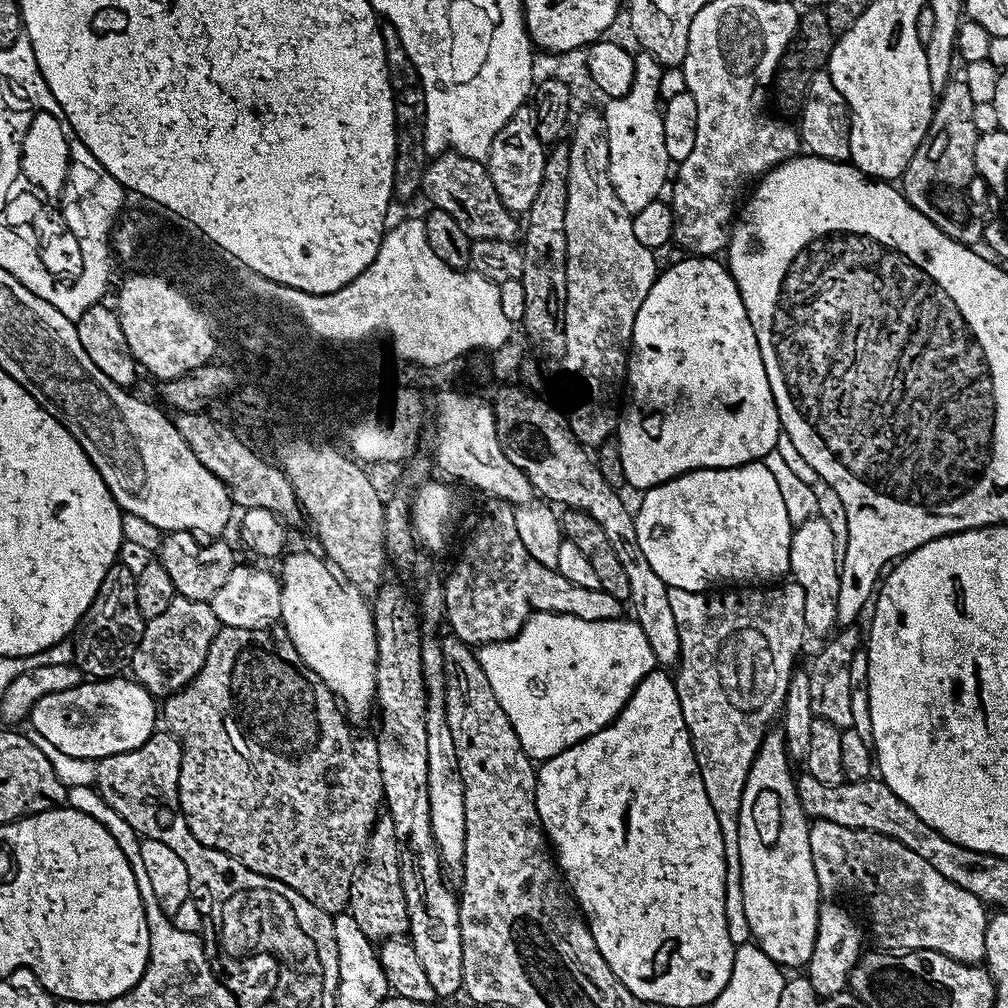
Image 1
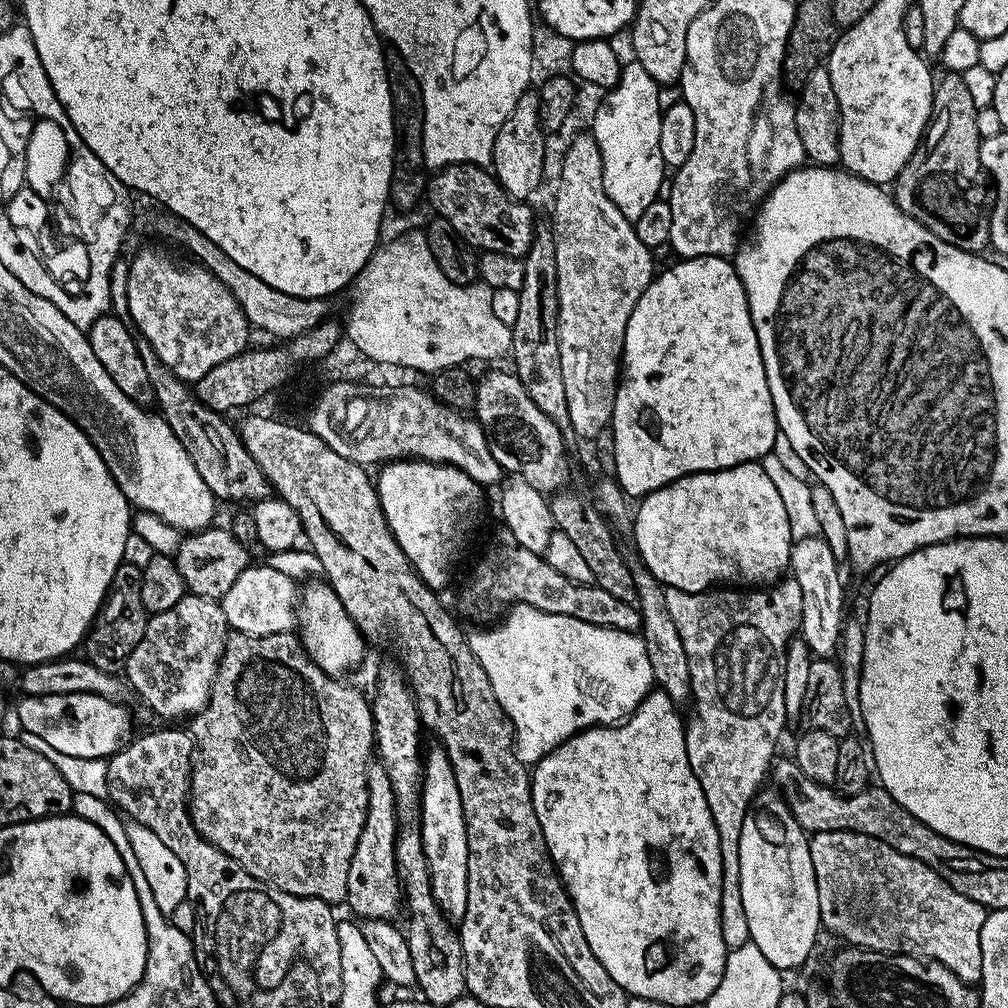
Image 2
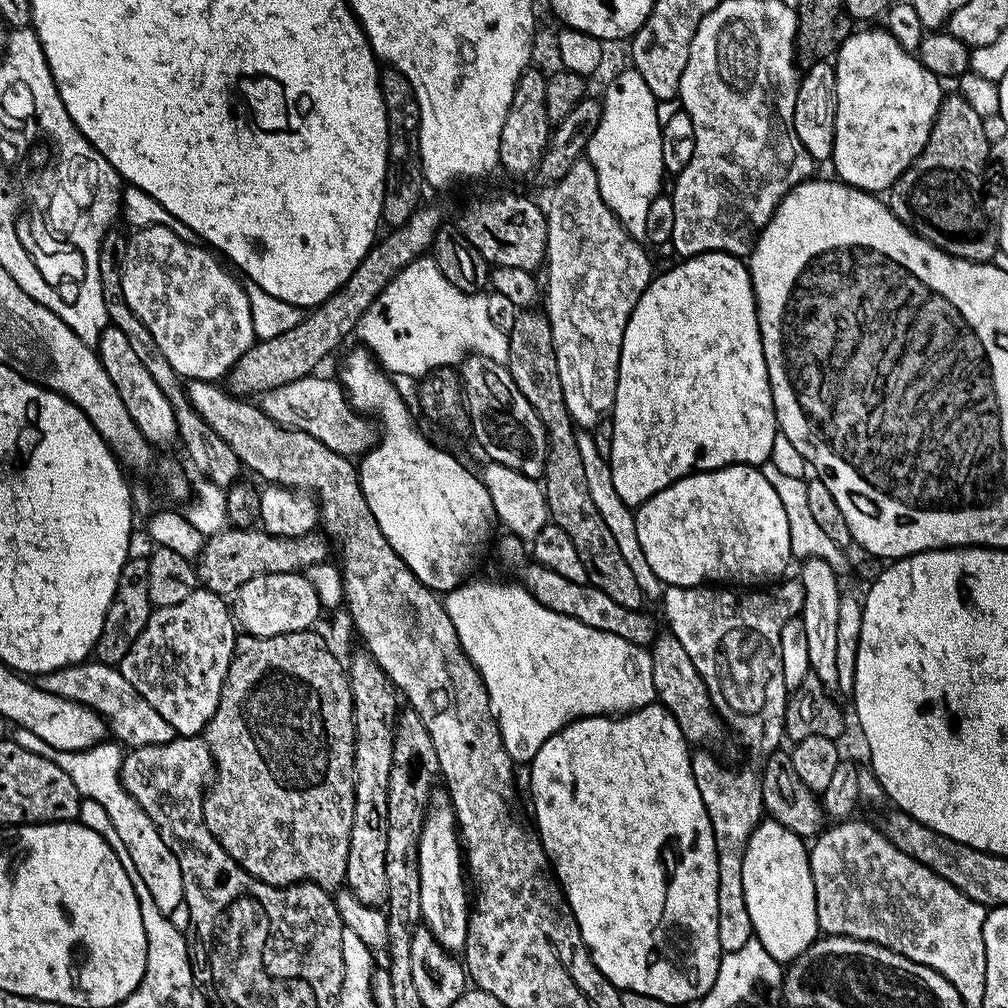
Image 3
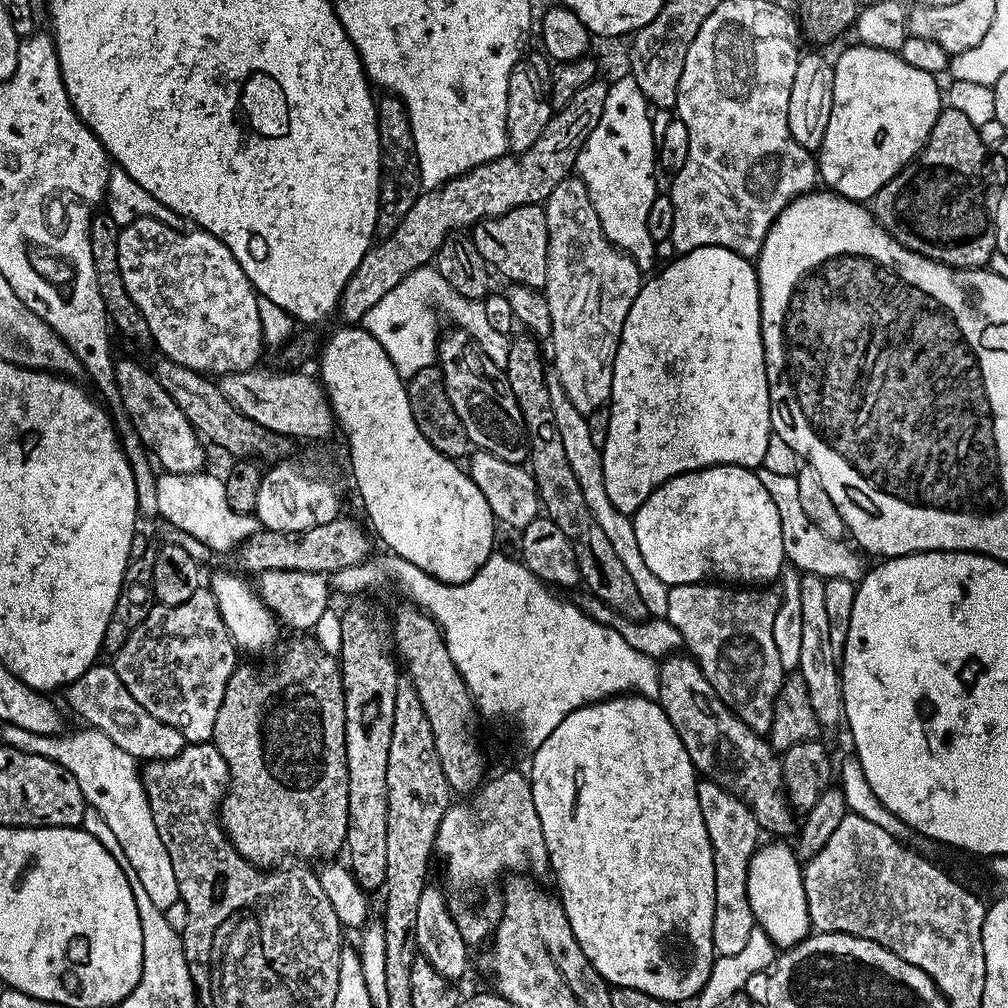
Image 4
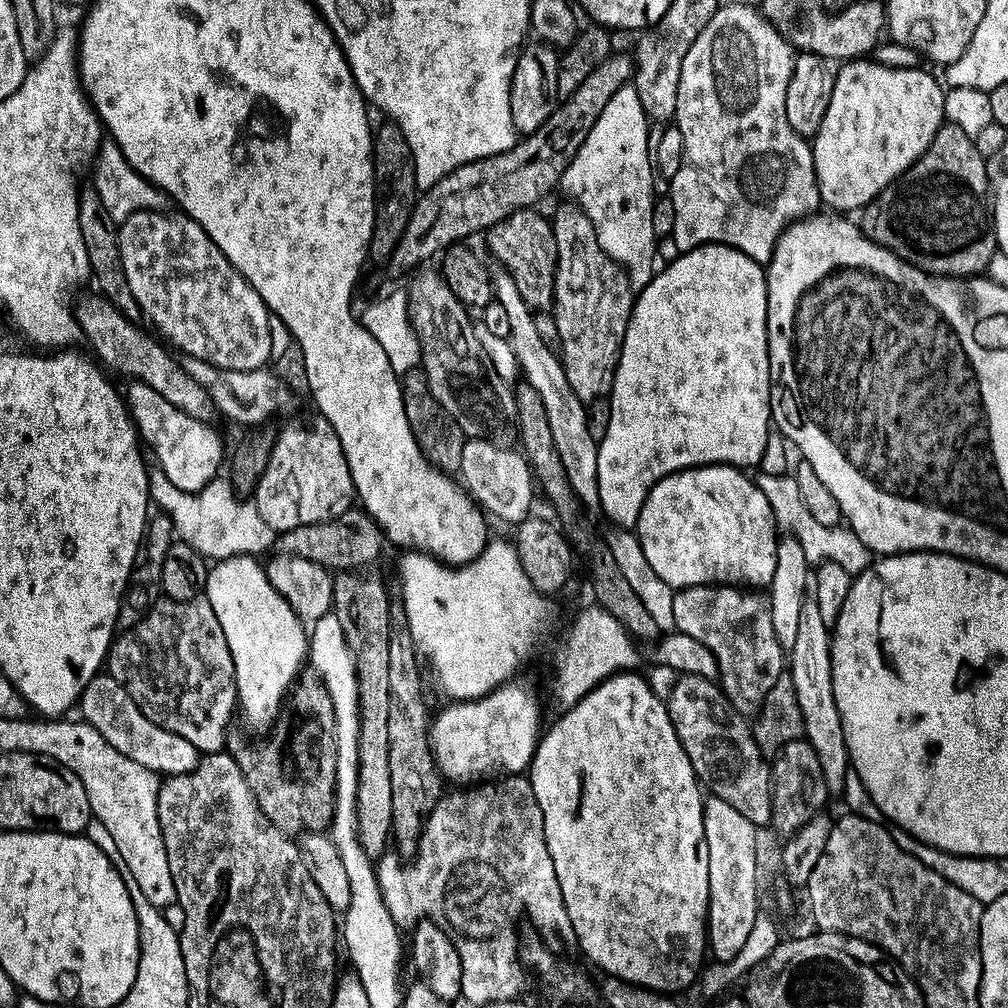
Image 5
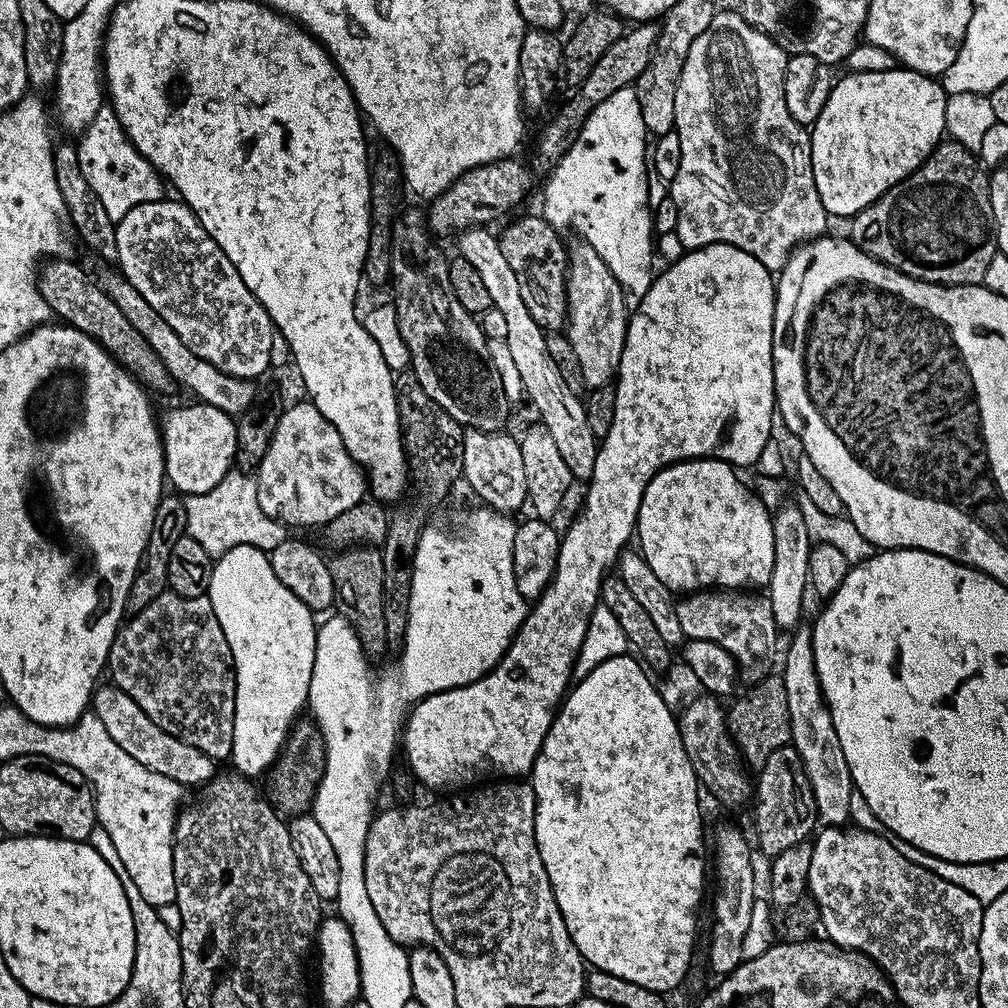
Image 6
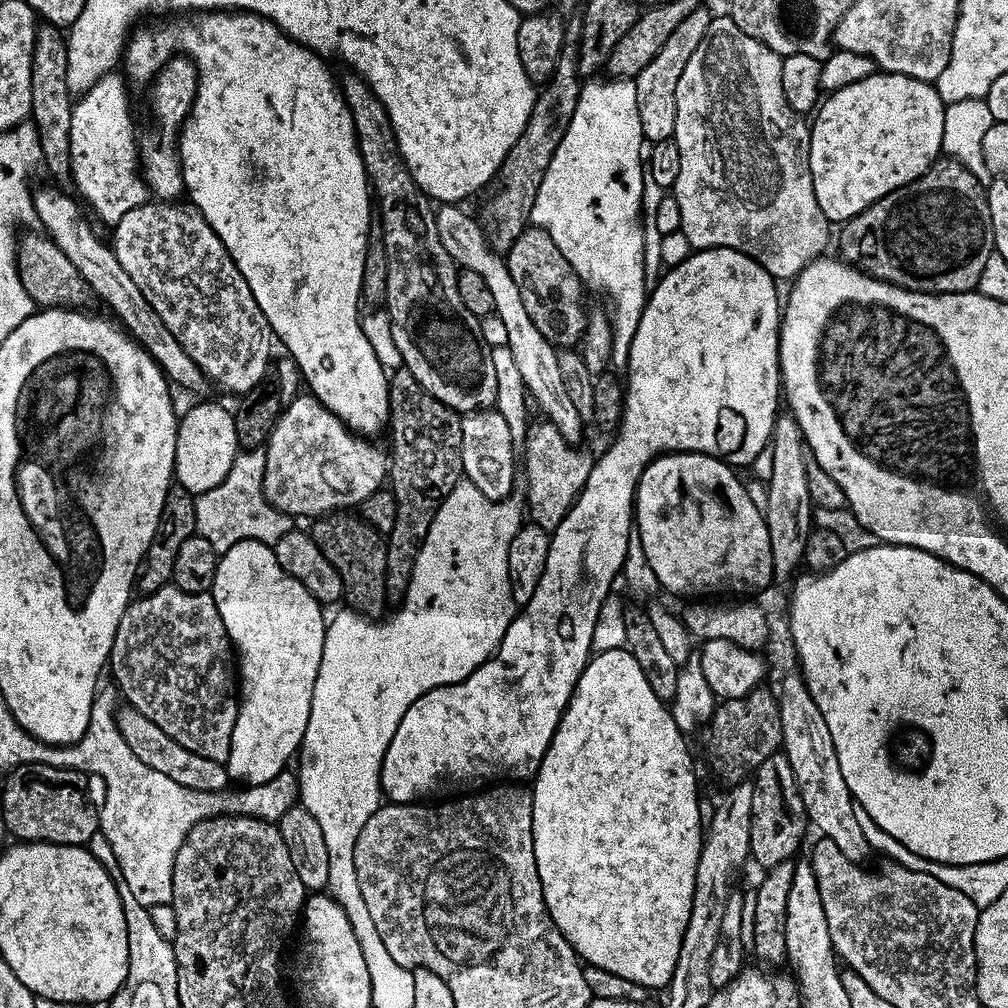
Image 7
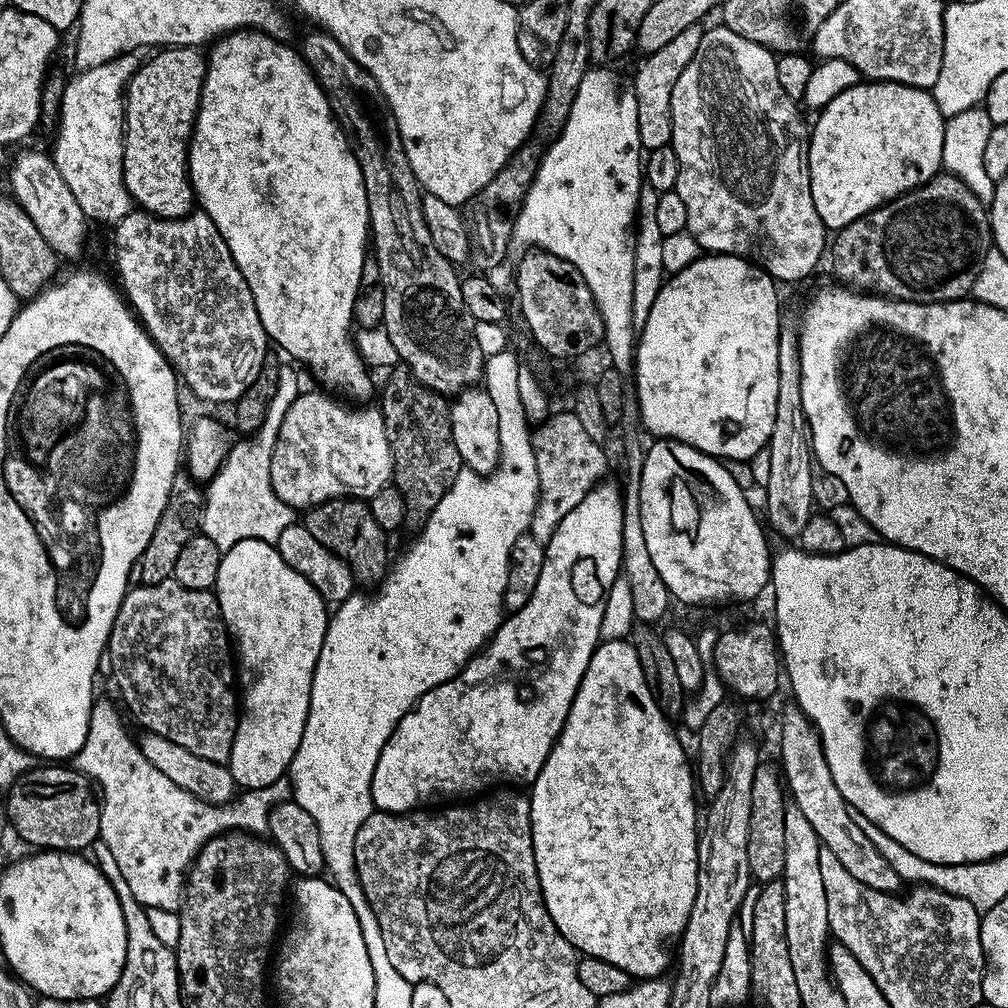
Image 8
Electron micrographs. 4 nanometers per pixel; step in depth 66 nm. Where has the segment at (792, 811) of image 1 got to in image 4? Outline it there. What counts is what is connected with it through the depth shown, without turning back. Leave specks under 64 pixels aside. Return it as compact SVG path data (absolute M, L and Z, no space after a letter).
M761 843L750 858L746 890L757 925L772 939L777 949L783 950L807 938L812 928L812 919L806 902L802 861L796 857L791 843L774 843L778 844Z

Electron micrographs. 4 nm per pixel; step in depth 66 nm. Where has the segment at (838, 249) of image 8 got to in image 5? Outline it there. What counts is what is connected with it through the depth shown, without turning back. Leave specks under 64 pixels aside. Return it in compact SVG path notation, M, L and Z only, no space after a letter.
M941 124L928 149L863 209L865 236L935 276L970 277L987 273L988 263L998 249L990 215L990 180L988 184L988 168L984 164L986 157L978 150L973 136L958 125Z

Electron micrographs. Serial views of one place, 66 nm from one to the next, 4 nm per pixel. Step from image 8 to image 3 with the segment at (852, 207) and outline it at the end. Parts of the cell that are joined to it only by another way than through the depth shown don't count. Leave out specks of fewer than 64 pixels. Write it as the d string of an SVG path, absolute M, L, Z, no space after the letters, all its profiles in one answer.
M880 26L865 27L868 28L865 32L853 31L852 35L844 39L842 46L834 57L836 70L836 133L834 134L834 148L830 167L837 172L833 173L838 177L840 183L849 184L851 188L861 188L864 192L880 194L891 188L892 183L916 161L916 155L926 146L932 123L936 117L936 111L942 99L942 91L940 92L942 80L941 77L936 76L926 66L922 66L920 59L902 47L891 32L883 27L880 27L881 29L876 27Z

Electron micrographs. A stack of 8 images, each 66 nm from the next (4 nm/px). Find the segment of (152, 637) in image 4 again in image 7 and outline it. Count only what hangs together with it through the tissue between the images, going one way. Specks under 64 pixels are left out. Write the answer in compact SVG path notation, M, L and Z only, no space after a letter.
M170 582L164 588L159 588L153 592L141 595L139 598L133 599L129 603L128 609L122 614L122 618L118 622L118 630L114 634L114 642L112 643L110 672L112 668L112 676L116 679L114 684L118 689L119 695L123 699L125 696L128 699L125 701L131 707L136 708L142 714L146 714L146 718L150 718L150 722L154 722L154 726L158 726L158 730L162 730L162 734L170 734L170 738L174 738L174 742L178 742L178 746L186 746L186 750L194 750L194 754L202 754L202 758L214 758L214 762L227 765L230 758L230 750L232 749L234 726L240 713L238 668L234 663L232 642L229 640L228 631L222 622L222 614L218 614L218 606L214 602L212 593L187 592L181 588L177 588L175 584Z

